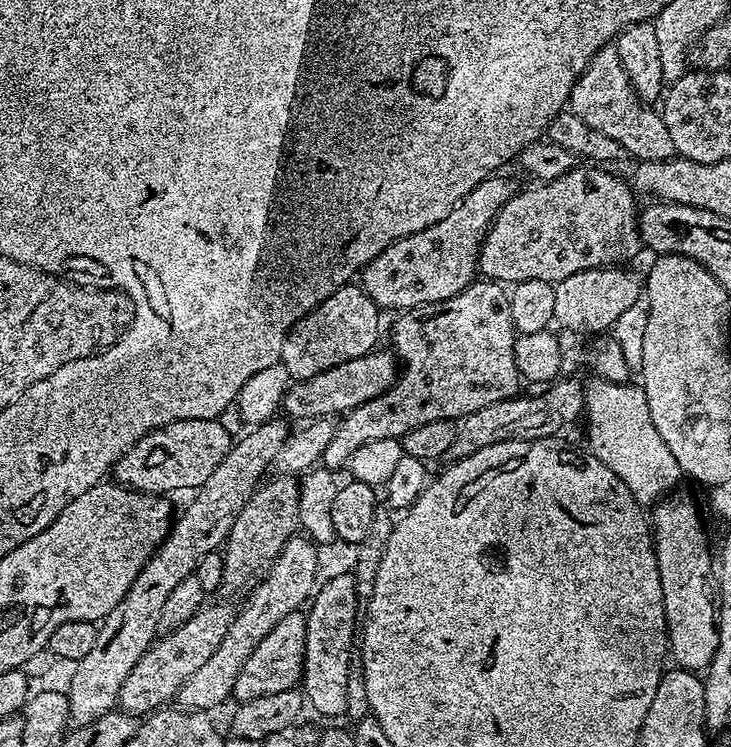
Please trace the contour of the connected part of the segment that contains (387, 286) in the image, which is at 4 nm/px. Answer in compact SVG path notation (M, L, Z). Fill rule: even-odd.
M504 174L486 177L442 222L434 222L434 226L426 226L426 230L418 230L418 234L410 234L386 246L378 258L367 264L362 273L364 293L381 310L407 310L454 298L454 294L466 290L466 286L477 279L484 239L502 206L506 206L517 191L518 185L507 180Z

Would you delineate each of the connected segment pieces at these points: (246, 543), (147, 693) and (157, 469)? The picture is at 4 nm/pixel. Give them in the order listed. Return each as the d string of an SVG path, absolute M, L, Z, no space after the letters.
M273 475L267 482L261 483L250 502L242 506L242 514L234 518L234 526L230 526L230 534L222 549L224 569L218 591L221 597L232 598L228 596L247 593L272 569L288 539L297 535L300 528L300 485L301 481L295 476Z
M231 603L212 604L195 612L182 626L165 631L153 643L151 648L138 658L138 666L130 670L126 682L122 682L118 708L121 712L129 712L137 718L147 717L149 714L165 707L168 700L177 695L180 687L201 669L202 665L214 655L214 650L222 646L222 638L226 638L226 630L230 630L234 608Z
M184 419L156 428L135 444L113 468L117 483L148 495L169 495L176 490L195 490L204 484L226 454L234 436L221 419Z

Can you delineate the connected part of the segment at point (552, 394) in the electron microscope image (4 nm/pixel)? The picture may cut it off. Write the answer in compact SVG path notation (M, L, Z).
M566 376L545 387L545 392L540 392L537 396L521 394L513 396L511 400L494 402L494 406L482 406L482 410L474 410L474 414L456 424L454 443L450 445L447 459L461 460L482 446L494 446L498 442L560 436L567 424L574 423L576 419L579 421L582 416L582 383L576 376Z

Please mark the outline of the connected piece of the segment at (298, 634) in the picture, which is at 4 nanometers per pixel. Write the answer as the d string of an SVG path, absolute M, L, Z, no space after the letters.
M303 611L291 612L254 646L254 654L246 658L242 670L238 674L236 691L237 701L243 702L262 698L266 694L282 694L286 690L296 688L301 683L304 670L304 651L306 650L306 616Z

